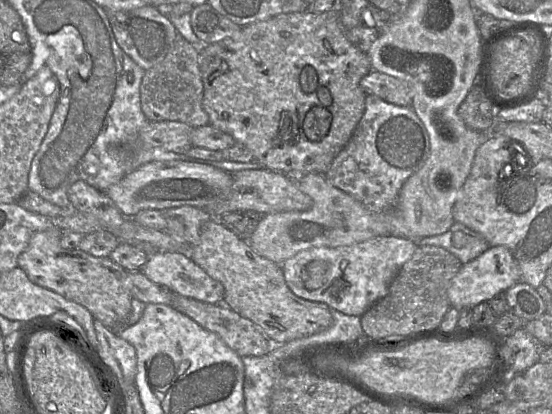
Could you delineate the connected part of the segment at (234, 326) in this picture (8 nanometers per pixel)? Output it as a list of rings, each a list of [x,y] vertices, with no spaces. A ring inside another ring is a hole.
[[[171,293],[170,305],[197,322],[202,328],[216,333],[240,357],[266,355],[274,345],[251,320],[225,304],[210,304]]]

